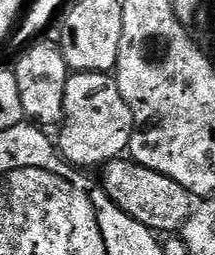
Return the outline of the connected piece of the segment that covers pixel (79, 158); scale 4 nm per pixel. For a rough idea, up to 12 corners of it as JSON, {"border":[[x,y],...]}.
{"border":[[73,72],[59,151],[78,169],[129,151],[133,119],[112,75]]}

